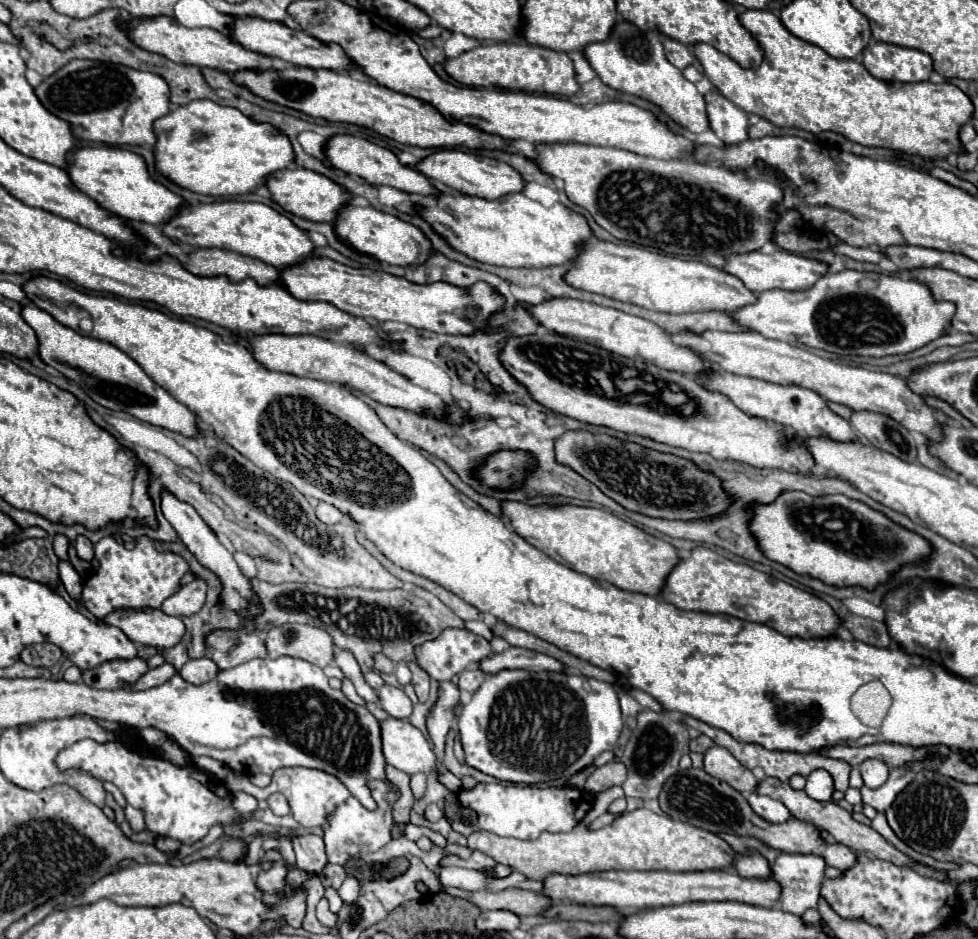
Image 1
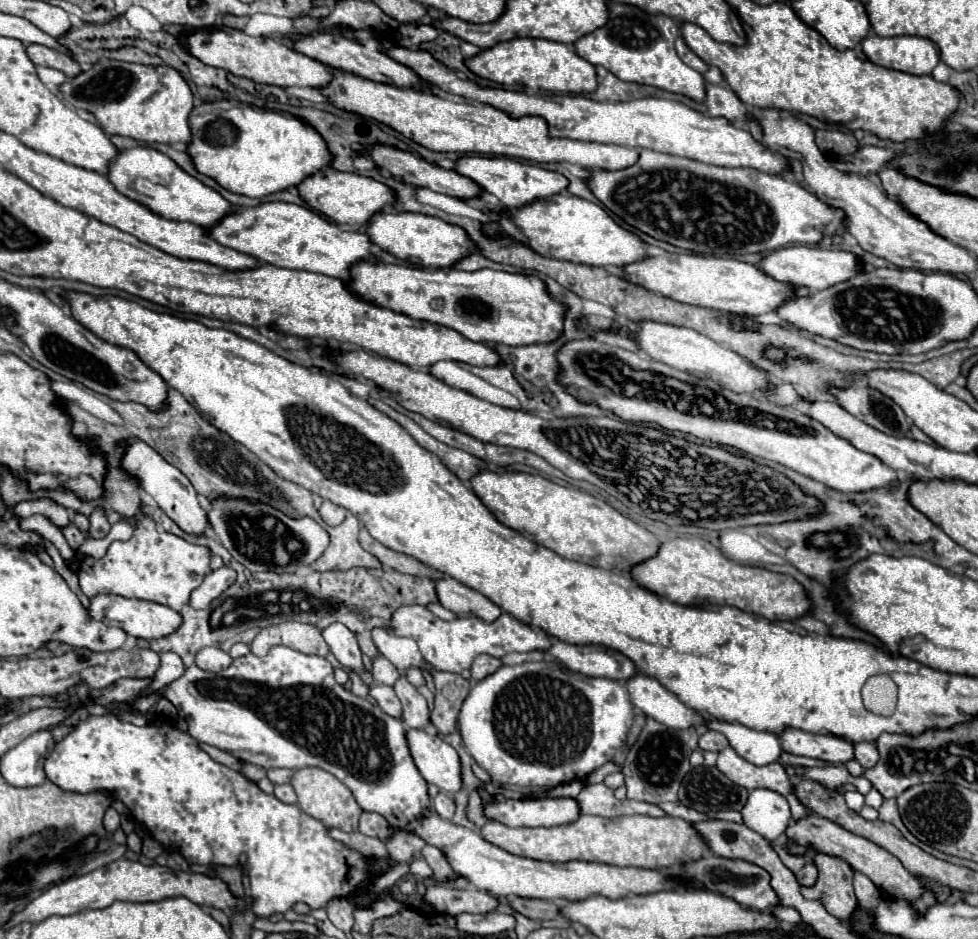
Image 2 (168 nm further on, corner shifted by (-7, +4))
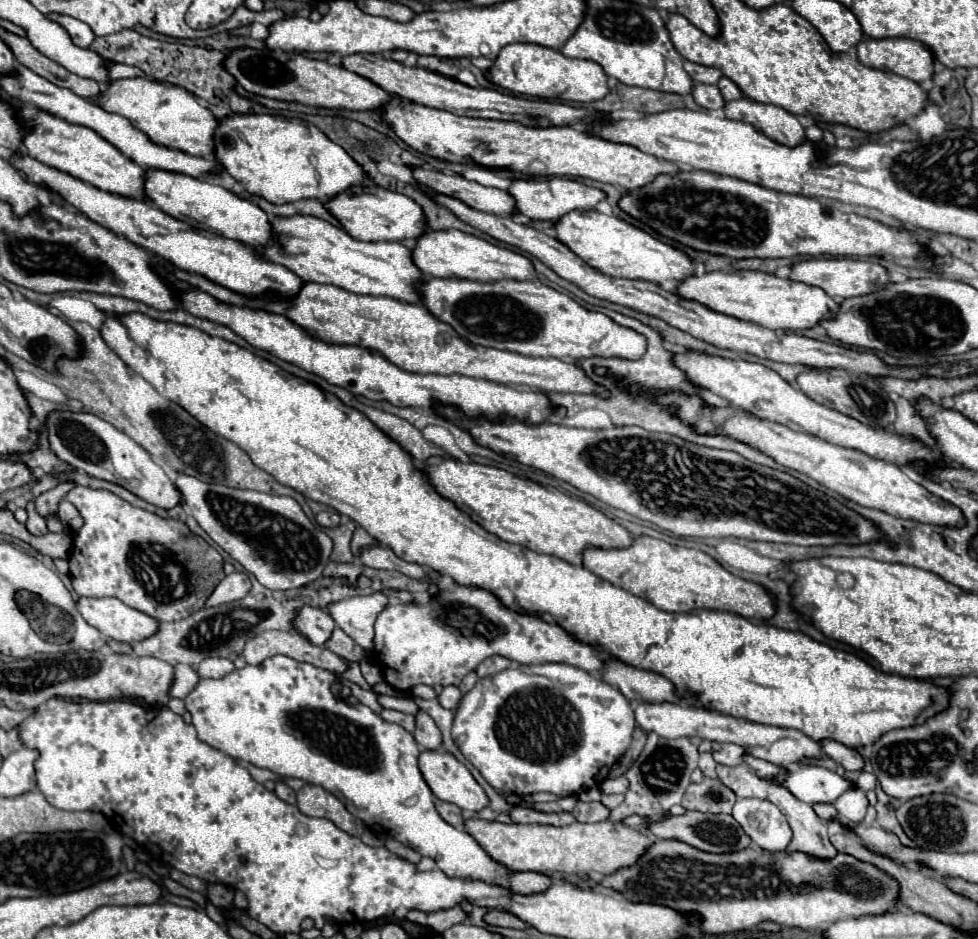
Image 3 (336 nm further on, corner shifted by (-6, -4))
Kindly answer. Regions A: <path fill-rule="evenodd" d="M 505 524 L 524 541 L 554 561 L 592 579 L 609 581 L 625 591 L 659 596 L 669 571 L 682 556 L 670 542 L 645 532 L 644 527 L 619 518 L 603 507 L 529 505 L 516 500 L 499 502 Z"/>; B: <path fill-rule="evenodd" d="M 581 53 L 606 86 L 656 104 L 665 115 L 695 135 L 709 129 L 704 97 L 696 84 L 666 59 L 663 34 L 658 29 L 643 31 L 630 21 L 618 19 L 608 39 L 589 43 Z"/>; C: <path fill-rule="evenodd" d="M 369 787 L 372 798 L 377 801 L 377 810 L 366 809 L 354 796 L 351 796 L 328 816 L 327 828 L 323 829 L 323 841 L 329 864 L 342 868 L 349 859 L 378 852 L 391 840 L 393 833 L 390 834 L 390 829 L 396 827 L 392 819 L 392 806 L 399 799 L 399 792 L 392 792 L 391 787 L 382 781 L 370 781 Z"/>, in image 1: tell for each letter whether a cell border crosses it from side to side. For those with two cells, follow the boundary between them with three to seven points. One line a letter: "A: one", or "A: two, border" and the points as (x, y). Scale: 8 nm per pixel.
A: one
B: one
C: one

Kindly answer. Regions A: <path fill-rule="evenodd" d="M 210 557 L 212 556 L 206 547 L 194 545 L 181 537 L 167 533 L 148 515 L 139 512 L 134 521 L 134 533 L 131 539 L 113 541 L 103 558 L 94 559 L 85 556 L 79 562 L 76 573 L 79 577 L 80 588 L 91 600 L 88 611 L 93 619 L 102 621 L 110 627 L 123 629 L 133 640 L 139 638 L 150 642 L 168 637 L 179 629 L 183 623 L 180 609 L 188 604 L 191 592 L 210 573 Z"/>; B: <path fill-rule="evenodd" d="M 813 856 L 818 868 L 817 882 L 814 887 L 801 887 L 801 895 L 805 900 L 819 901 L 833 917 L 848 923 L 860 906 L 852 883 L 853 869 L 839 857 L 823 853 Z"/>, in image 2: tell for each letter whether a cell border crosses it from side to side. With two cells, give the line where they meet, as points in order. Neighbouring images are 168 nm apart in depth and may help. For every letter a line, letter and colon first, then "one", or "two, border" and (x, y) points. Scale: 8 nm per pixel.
A: two, border (90, 598), (97, 594), (119, 594), (129, 598), (141, 598), (166, 604), (179, 612)
B: one

